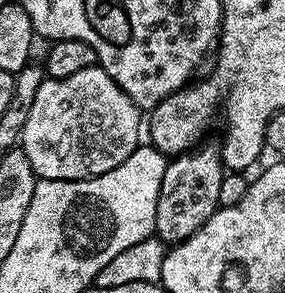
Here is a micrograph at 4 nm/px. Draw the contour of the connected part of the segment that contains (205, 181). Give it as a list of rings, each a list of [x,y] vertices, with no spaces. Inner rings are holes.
[[[211,146],[190,150],[168,161],[164,179],[160,181],[155,234],[164,244],[178,244],[192,238],[206,224],[207,219],[220,209],[218,196],[225,175],[222,153]]]

